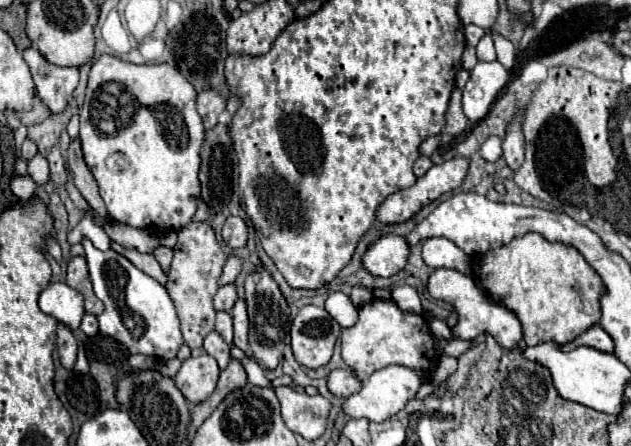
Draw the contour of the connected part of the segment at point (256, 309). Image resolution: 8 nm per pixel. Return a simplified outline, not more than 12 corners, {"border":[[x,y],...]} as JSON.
{"border":[[265,268],[245,280],[249,348],[275,370],[289,346],[291,314]]}

